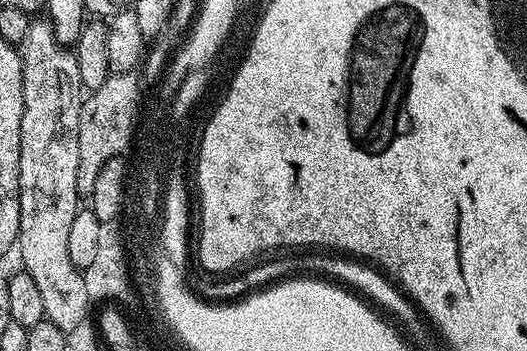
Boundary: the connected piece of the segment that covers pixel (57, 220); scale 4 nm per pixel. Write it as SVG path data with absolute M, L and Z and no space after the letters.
M47 19L30 20L29 29L19 43L23 67L23 123L19 143L19 235L16 252L21 252L24 272L35 279L43 298L45 316L66 331L72 331L89 317L85 311L85 290L77 291L73 283L83 283L83 273L71 263L67 255L67 231L79 208L77 179L79 173L79 111L83 100L83 86L79 79L77 54L72 48L58 45L53 25Z

